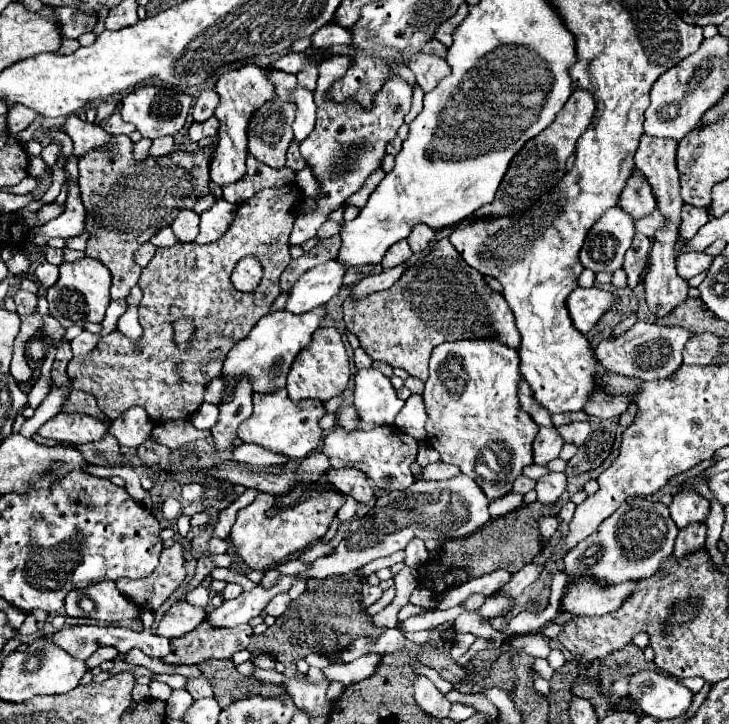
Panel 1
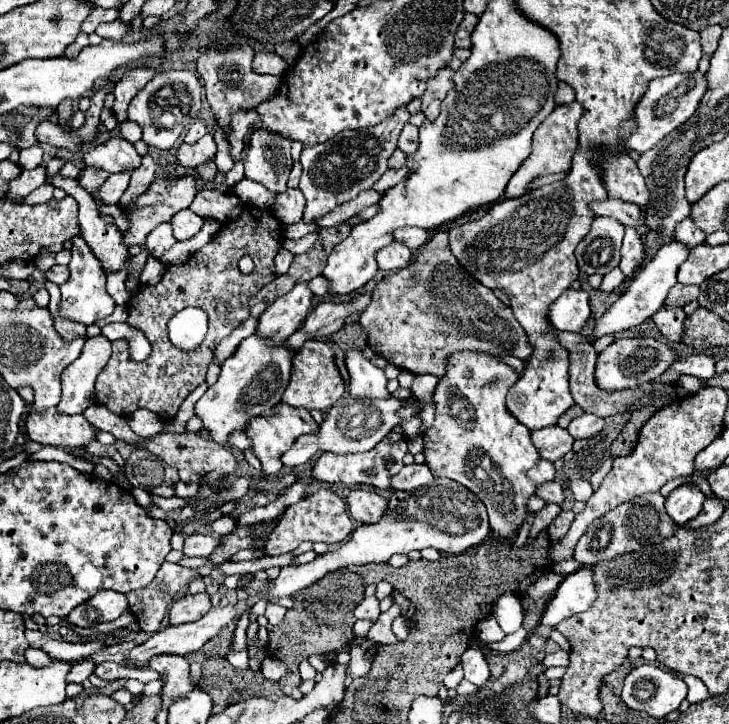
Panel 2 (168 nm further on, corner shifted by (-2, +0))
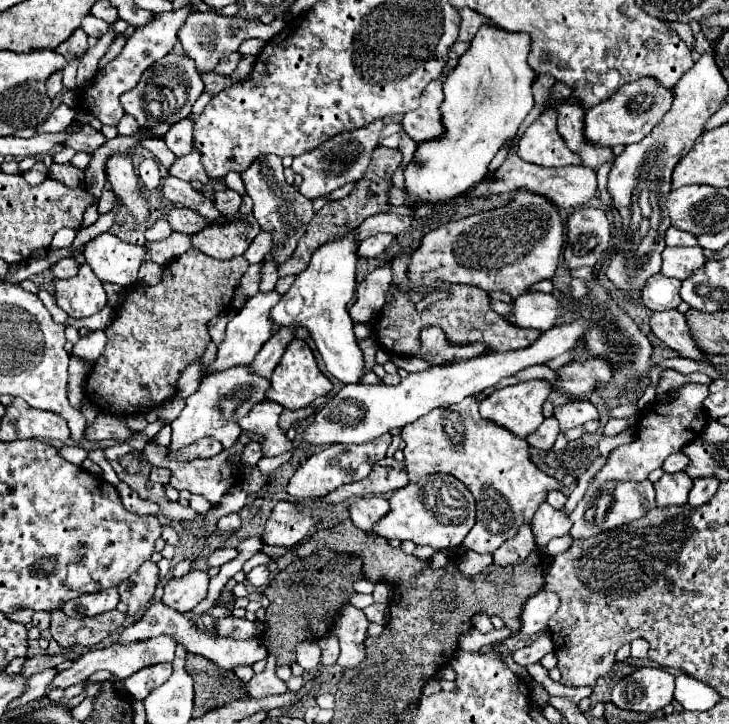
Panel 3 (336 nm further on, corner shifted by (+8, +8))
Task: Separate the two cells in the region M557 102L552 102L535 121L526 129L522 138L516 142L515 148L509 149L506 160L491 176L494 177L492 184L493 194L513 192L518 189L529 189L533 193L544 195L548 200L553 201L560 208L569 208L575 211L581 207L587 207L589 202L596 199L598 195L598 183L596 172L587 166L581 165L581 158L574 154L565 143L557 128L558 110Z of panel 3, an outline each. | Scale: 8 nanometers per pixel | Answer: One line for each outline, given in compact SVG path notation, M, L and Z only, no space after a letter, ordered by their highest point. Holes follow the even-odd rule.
M552 102L546 110L544 110L535 121L526 129L522 138L516 142L516 153L521 160L531 164L538 164L539 166L549 169L561 168L569 165L581 165L581 158L574 154L565 143L557 128L558 110L556 108L557 102Z
M516 149L508 151L506 160L491 176L494 177L492 184L493 194L513 192L518 189L529 189L533 193L544 195L548 200L553 201L560 208L569 208L575 211L581 207L587 207L589 202L596 199L598 195L598 183L596 172L583 165L569 165L561 168L549 169L525 162L517 156Z

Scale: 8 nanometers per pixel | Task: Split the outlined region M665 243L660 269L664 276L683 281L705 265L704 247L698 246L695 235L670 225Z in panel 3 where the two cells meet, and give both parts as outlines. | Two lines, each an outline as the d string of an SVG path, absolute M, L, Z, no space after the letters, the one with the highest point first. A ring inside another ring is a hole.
M670 225L665 234L666 247L674 246L696 246L698 240L695 235L686 233L685 230L677 229L675 226Z
M702 246L665 247L662 252L662 271L664 276L685 280L705 265L706 258Z

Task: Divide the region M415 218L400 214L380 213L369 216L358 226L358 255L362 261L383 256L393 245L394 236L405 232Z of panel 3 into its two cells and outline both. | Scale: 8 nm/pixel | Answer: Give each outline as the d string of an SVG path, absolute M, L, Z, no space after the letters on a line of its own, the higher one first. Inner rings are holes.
M380 213L374 216L369 216L364 222L358 226L358 241L375 236L379 233L389 233L392 236L397 236L401 232L409 229L412 223L415 223L415 218L400 214Z
M379 233L375 236L369 236L369 238L358 241L358 255L362 261L383 256L385 252L390 250L390 247L394 243L393 240L392 234L389 233Z

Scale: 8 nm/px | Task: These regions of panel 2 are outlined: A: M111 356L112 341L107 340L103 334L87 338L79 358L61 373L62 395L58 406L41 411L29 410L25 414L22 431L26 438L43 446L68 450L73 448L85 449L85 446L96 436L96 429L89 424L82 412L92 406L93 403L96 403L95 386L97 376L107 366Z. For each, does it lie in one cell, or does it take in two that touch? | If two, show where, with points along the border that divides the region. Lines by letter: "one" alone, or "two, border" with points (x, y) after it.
A: two, border (56, 407), (57, 410), (67, 414), (81, 413)

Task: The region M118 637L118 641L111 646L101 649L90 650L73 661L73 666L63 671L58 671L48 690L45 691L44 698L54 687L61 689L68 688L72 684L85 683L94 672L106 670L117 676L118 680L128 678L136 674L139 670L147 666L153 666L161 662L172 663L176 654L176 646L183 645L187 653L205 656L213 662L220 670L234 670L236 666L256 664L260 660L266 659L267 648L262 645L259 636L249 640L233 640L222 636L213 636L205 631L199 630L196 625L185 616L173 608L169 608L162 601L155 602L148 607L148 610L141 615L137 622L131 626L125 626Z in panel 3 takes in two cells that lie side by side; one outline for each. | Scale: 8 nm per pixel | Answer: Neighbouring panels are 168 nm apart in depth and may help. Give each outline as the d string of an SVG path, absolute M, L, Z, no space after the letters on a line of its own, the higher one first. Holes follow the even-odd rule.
M162 601L155 602L148 607L148 610L141 615L137 622L131 626L125 626L118 637L120 643L129 644L130 642L145 641L148 638L154 638L163 634L174 637L178 645L183 645L187 649L187 653L199 654L205 656L210 662L213 662L220 670L230 671L234 670L236 666L256 664L260 660L266 659L267 648L262 645L259 636L253 637L249 640L233 640L231 638L224 638L222 636L213 636L205 631L199 630L196 625L185 616L182 612L178 612L173 608L169 608Z
M163 634L154 638L148 638L145 641L130 642L129 644L120 643L117 641L111 646L101 649L90 650L73 661L73 666L63 671L58 671L53 682L50 683L48 690L45 691L44 698L50 693L54 687L61 689L68 688L72 684L85 683L94 672L98 670L106 670L117 676L118 680L128 678L132 674L136 674L139 670L147 666L153 666L161 662L172 663L176 654L177 641L170 635Z

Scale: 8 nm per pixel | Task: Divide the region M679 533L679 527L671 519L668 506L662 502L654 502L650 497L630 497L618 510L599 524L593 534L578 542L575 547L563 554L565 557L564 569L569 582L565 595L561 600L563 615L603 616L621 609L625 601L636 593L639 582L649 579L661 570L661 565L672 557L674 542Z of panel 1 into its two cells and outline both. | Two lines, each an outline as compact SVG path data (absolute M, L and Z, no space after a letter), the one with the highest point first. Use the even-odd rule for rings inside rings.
M630 497L611 516L603 520L593 534L578 542L568 553L563 554L565 566L562 565L562 569L564 569L569 584L572 581L580 580L594 581L598 585L616 585L632 580L640 582L642 579L649 579L653 574L659 572L664 561L668 561L668 558L672 557L678 533L679 527L671 519L668 506L660 501L654 502L650 497Z
M590 580L572 581L561 600L562 614L582 617L615 612L636 593L638 585L638 580L616 585L598 585Z

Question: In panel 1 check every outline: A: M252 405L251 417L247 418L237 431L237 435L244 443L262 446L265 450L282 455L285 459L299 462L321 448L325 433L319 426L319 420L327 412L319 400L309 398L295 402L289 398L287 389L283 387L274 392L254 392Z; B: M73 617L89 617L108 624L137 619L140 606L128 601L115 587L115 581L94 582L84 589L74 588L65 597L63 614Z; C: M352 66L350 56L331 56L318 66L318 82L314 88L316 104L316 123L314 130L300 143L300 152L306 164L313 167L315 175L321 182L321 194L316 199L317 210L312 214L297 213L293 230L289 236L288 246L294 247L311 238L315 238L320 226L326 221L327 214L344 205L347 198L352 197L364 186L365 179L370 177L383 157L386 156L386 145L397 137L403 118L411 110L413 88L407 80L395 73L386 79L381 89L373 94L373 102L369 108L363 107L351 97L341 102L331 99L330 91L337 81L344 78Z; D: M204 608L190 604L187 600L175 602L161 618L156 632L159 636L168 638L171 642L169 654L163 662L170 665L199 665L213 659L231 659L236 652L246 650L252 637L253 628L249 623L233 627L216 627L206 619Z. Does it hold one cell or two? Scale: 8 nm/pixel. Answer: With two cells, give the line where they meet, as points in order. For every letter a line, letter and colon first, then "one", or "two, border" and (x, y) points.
A: one
B: one
C: one
D: two, border (205, 619), (192, 630), (176, 637), (171, 642)

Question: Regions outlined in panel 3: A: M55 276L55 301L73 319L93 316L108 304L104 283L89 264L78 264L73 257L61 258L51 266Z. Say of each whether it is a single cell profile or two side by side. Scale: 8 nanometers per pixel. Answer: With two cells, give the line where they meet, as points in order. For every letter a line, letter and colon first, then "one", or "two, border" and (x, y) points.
A: two, border (79, 264), (77, 271), (71, 277), (56, 279)

